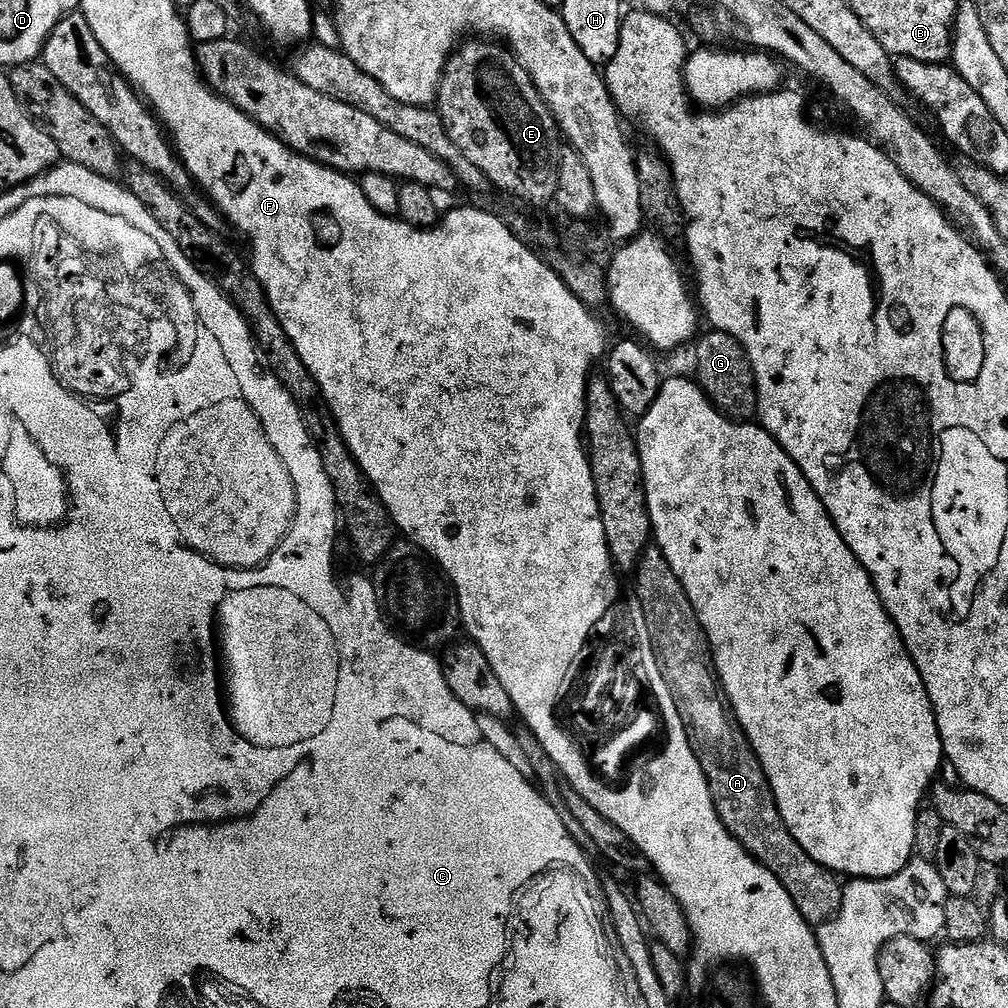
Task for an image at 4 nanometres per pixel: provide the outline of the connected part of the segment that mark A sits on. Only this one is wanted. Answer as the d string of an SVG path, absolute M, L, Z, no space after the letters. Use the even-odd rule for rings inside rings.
M655 546L645 548L635 566L635 576L634 595L644 611L651 655L658 662L658 670L678 706L688 741L706 774L714 806L726 830L786 886L790 898L794 898L794 906L798 906L808 924L828 923L840 911L844 897L841 881L837 873L814 862L814 858L798 846L786 822L782 822L770 782L720 684L708 636L702 622L698 622L698 614L682 582L678 582L674 570L670 570L666 554Z

